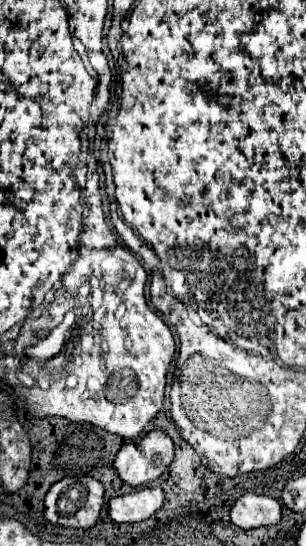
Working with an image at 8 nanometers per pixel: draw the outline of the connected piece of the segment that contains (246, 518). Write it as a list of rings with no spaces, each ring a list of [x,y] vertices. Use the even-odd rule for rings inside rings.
[[[244,494],[240,496],[232,510],[232,524],[244,530],[260,528],[260,526],[274,526],[282,516],[282,506],[276,498],[258,496],[258,494]]]

